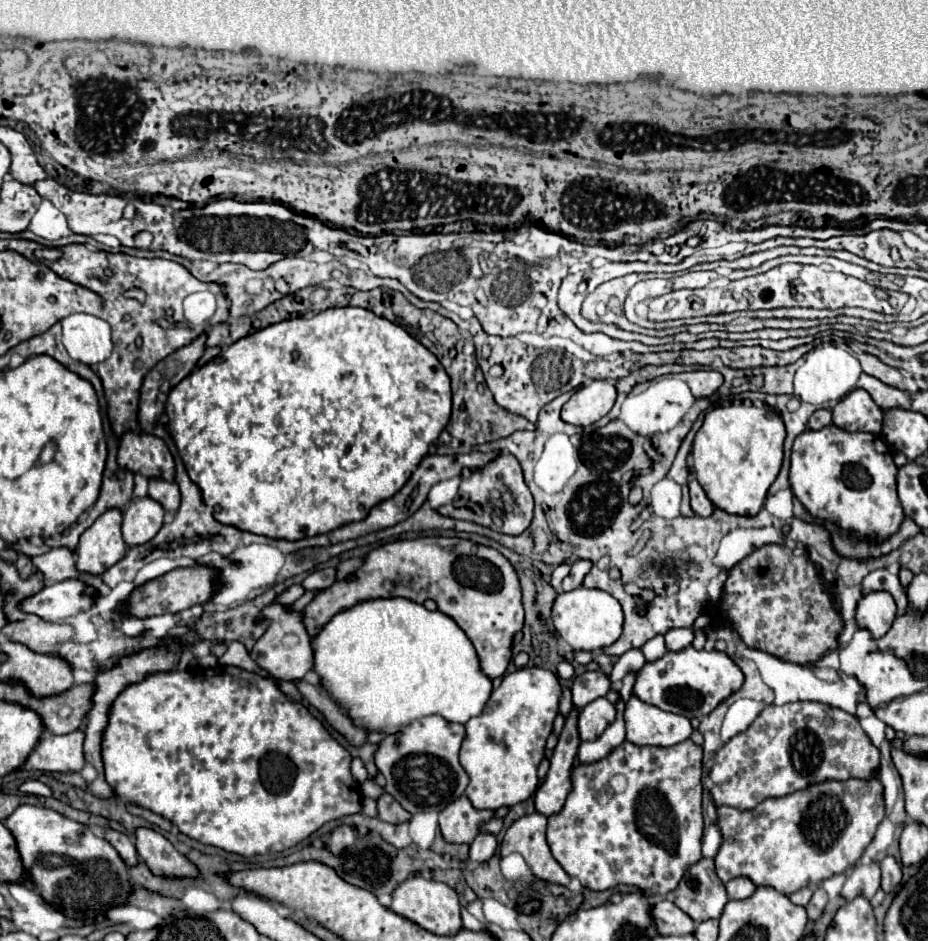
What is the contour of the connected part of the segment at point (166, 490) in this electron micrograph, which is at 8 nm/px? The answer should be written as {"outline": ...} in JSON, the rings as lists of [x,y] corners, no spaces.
{"outline":[[[152,479],[148,485],[148,495],[152,499],[156,499],[158,503],[162,503],[162,507],[166,511],[178,511],[178,507],[180,507],[180,491],[178,491],[176,483]]]}

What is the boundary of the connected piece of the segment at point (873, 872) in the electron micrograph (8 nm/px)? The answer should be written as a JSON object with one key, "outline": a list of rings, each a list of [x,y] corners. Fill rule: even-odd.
{"outline":[[[856,865],[852,873],[846,877],[846,883],[840,891],[840,895],[846,901],[852,901],[854,897],[862,895],[866,899],[872,899],[872,895],[880,889],[880,865]]]}

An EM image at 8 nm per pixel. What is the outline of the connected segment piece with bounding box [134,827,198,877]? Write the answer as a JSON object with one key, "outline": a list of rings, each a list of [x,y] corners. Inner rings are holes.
{"outline":[[[138,827],[136,835],[136,849],[142,861],[152,869],[156,875],[170,875],[170,877],[196,877],[198,869],[158,831]]]}

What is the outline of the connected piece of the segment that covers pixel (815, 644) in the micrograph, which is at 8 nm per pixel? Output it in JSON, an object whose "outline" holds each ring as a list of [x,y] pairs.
{"outline":[[[762,545],[754,549],[748,557],[726,571],[726,581],[722,589],[722,599],[712,603],[708,615],[718,625],[728,621],[732,629],[740,635],[740,641],[752,649],[770,653],[782,661],[796,663],[796,665],[814,665],[824,657],[826,651],[838,647],[838,635],[844,627],[844,619],[840,617],[834,597],[830,593],[830,585],[820,575],[820,569],[810,561],[808,551],[794,553],[796,547],[788,545]]]}

